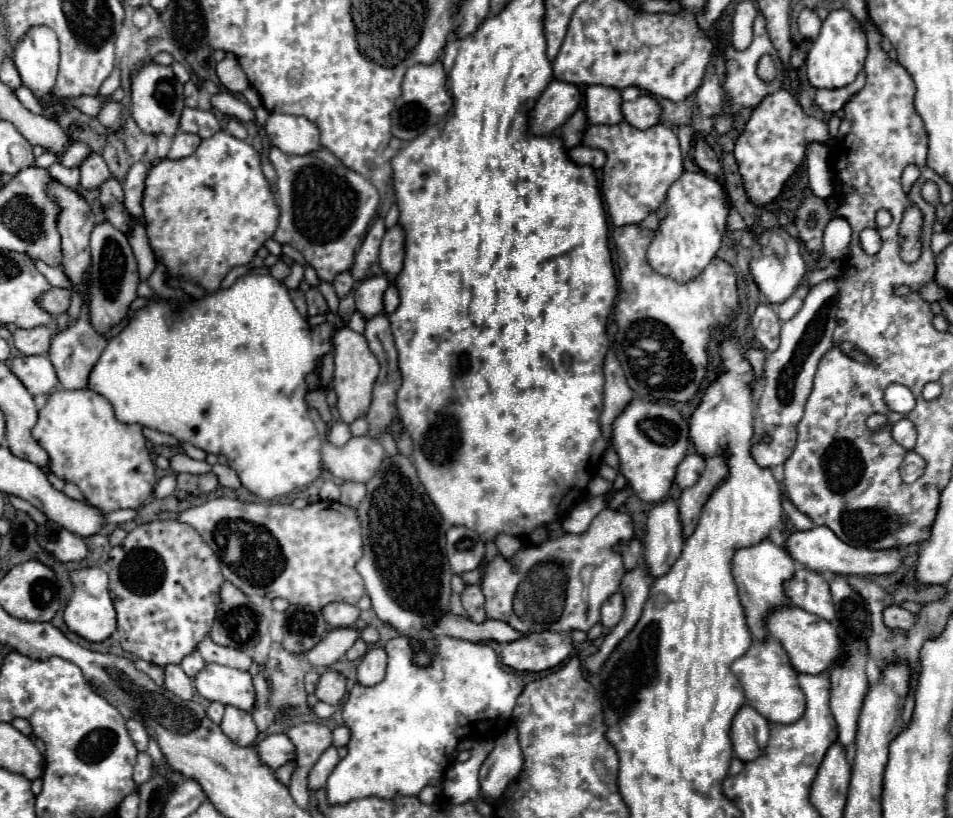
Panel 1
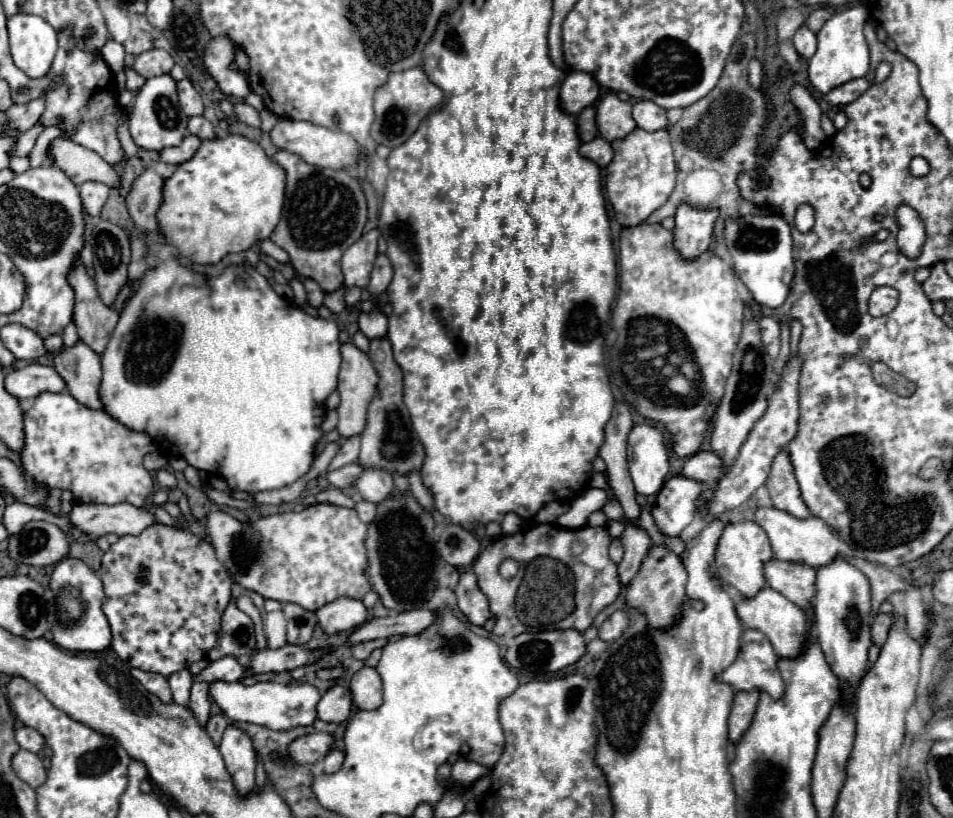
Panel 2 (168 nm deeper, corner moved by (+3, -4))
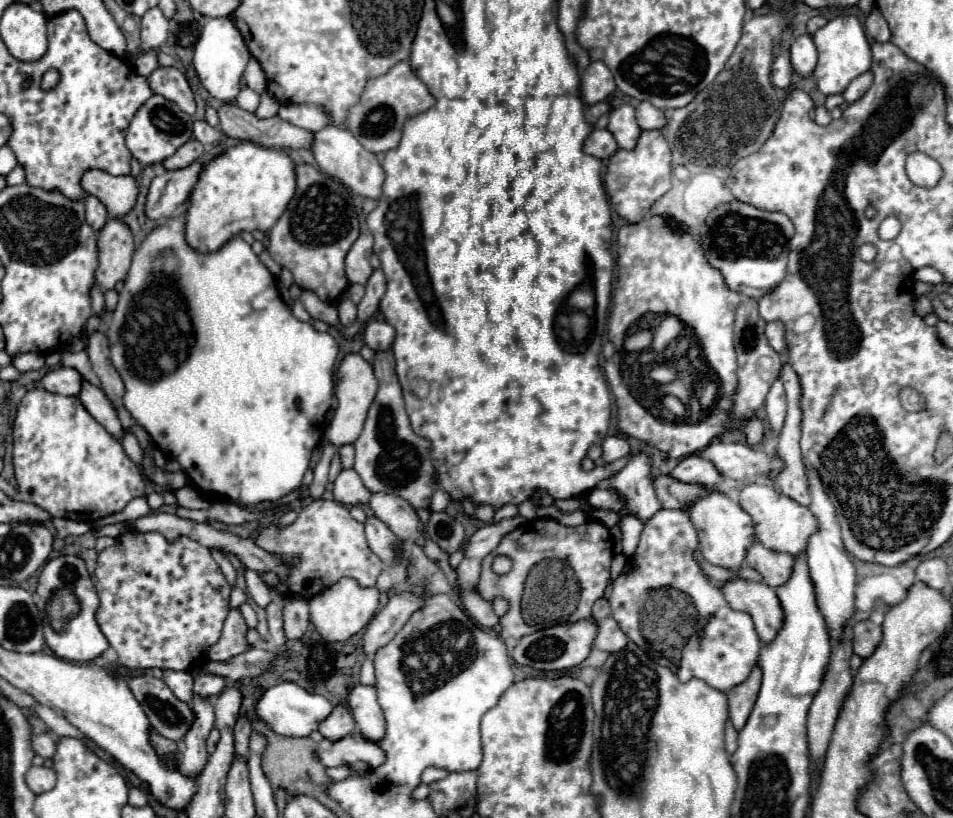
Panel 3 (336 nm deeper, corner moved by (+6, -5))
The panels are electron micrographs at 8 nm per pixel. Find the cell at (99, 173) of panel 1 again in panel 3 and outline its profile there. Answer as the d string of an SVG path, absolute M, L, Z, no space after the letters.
M86 195L84 205L86 205L86 221L92 225L94 231L102 229L104 223L108 221L108 211L104 209L104 203L98 197Z

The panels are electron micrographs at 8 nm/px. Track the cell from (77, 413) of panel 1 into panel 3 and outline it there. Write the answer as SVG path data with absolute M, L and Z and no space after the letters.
M32 389L18 405L14 419L14 471L18 481L18 499L34 503L52 517L66 517L94 523L106 515L118 513L136 497L144 495L144 475L124 453L120 439L112 437L84 409L78 397L64 397L44 389Z

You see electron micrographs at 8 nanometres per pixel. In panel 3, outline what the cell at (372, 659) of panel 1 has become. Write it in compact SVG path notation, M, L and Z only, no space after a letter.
M354 685L348 695L348 709L366 739L380 741L384 737L384 715L378 705L376 689L372 685Z

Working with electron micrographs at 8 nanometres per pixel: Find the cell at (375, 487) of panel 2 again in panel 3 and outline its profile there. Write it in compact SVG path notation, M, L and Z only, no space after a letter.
M372 493L368 505L372 513L382 519L392 529L392 533L404 541L414 537L414 533L420 529L416 511L402 497L390 493Z

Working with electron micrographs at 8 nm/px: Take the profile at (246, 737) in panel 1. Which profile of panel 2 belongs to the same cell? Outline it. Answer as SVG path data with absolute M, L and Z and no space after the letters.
M229 724L229 728L223 734L219 752L225 760L227 772L233 778L237 794L249 796L255 790L255 766L257 766L257 756L251 738L239 728Z

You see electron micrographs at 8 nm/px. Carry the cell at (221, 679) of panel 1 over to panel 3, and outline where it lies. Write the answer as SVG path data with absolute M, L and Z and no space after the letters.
M284 681L278 683L270 689L266 689L258 703L256 703L256 715L260 721L264 721L272 731L276 731L278 735L290 735L290 737L306 737L312 731L318 729L318 723L332 711L332 703L322 697L322 695L314 695L308 693L304 687L292 683L292 681Z

